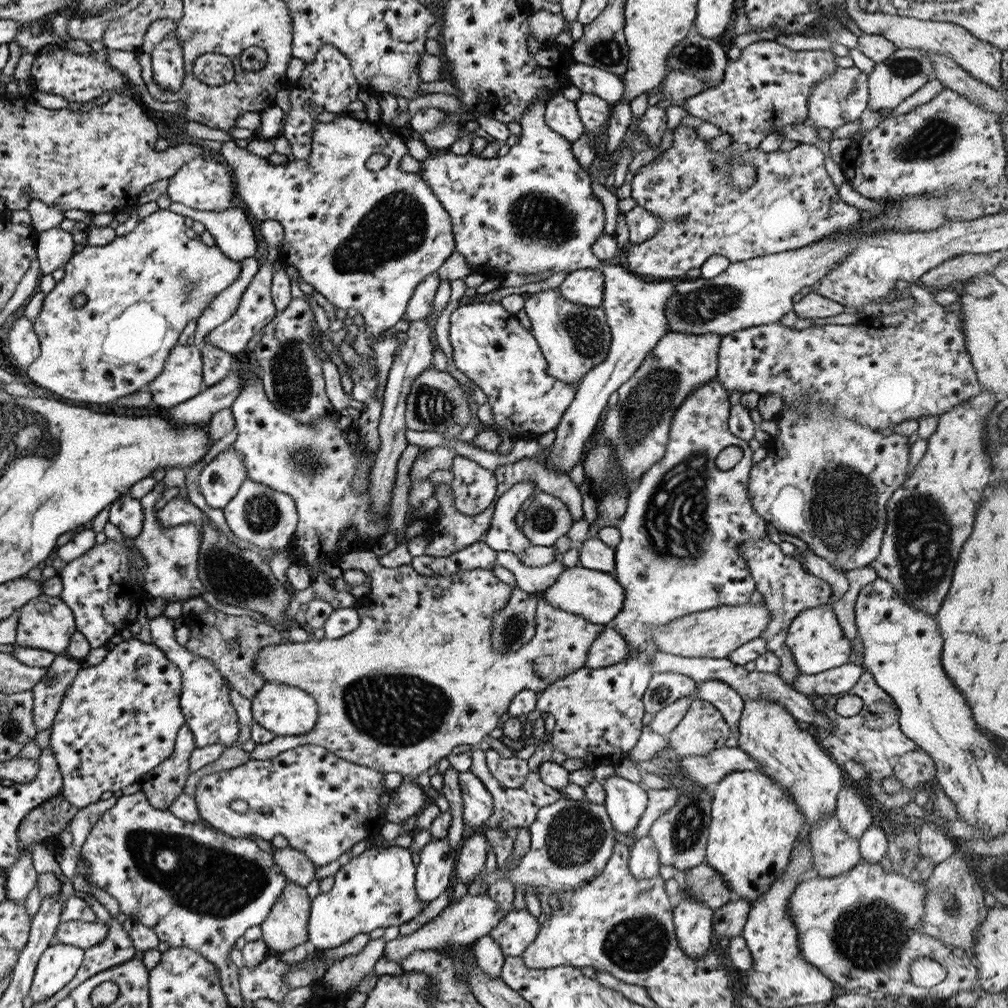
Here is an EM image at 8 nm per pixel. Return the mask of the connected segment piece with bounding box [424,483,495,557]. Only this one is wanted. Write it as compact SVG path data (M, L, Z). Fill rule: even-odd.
M442 483L435 490L435 500L438 500L440 507L440 520L434 525L433 528L428 527L424 535L428 539L428 548L426 548L426 555L430 557L448 557L459 550L473 546L480 542L486 531L490 528L493 508L495 503L492 502L490 509L475 514L474 516L465 515L460 512L453 503L453 496L448 485Z

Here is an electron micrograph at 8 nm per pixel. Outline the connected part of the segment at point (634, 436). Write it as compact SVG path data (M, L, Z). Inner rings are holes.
M668 332L660 339L660 342L656 345L656 347L652 349L652 353L650 353L650 355L648 355L648 357L642 361L640 368L617 390L619 394L618 403L616 403L614 407L608 407L603 413L601 420L604 423L598 426L598 429L600 429L600 435L597 434L596 438L597 443L610 443L613 446L615 455L617 456L617 478L621 478L621 481L625 484L627 489L634 478L641 477L657 460L660 460L664 456L664 453L666 452L666 445L669 439L670 422L673 419L673 414L676 412L676 409L680 406L680 403L701 384L706 384L708 381L714 381L713 378L717 377L717 360L719 359L718 349L720 349L722 337L722 335L716 333L697 335L688 334L685 332Z

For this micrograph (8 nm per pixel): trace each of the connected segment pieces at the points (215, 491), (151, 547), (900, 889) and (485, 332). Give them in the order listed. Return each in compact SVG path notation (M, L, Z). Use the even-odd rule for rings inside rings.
M232 447L219 453L198 477L200 492L211 508L224 508L247 479L245 460Z
M162 481L157 482L152 490L141 498L144 520L142 532L135 538L138 548L146 560L144 569L144 592L148 600L164 598L167 604L171 600L189 600L198 598L208 592L204 589L198 571L198 554L200 554L201 538L203 532L194 523L172 525L170 528L163 527L157 519L159 511L154 504L160 500L165 486Z
M860 861L848 872L838 876L820 876L801 882L789 898L789 917L799 932L799 946L804 958L819 968L832 982L852 992L854 988L868 988L873 994L908 996L920 999L923 996L948 999L956 992L971 990L979 984L979 968L976 958L965 957L962 947L949 947L941 940L923 933L919 929L925 915L927 881L920 879L916 872L910 875L890 871L886 873L880 863ZM919 958L931 958L945 968L946 978L930 988L914 984L910 964Z
M473 302L456 308L450 322L449 340L456 368L485 392L487 403L493 408L496 424L516 434L517 440L542 436L559 425L564 411L576 396L577 386L548 374L548 361L542 355L536 337L520 325L516 314L506 311L498 302Z

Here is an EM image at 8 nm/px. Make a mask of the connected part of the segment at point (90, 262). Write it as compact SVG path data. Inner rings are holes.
M159 209L157 212L142 218L132 232L116 238L104 246L85 245L82 251L74 253L72 258L63 266L64 277L56 282L55 287L45 294L40 314L33 322L35 333L38 335L41 351L33 364L26 369L26 379L32 385L39 385L58 394L60 398L78 402L90 402L92 404L106 404L116 402L126 395L146 389L149 382L152 382L164 368L170 350L176 346L180 334L190 320L197 319L202 311L210 304L210 301L226 290L240 274L241 262L230 260L218 247L204 244L200 237L192 239L186 235L186 224L184 216L170 212L168 209ZM83 294L86 297L85 303L76 308L73 305L73 296Z

